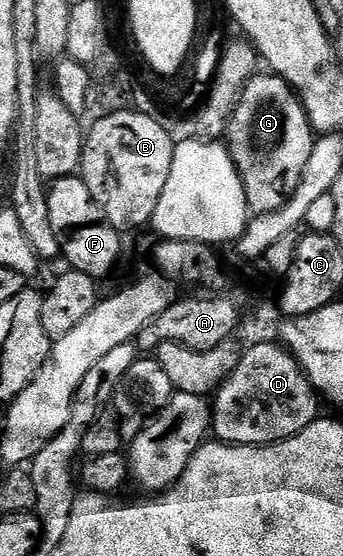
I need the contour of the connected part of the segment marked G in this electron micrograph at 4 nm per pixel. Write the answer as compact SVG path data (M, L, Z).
M256 73L245 85L225 136L225 143L230 148L232 159L243 178L248 205L255 215L267 215L270 211L280 211L288 198L294 195L299 188L301 173L309 161L316 140L304 100L280 75L266 74Z

